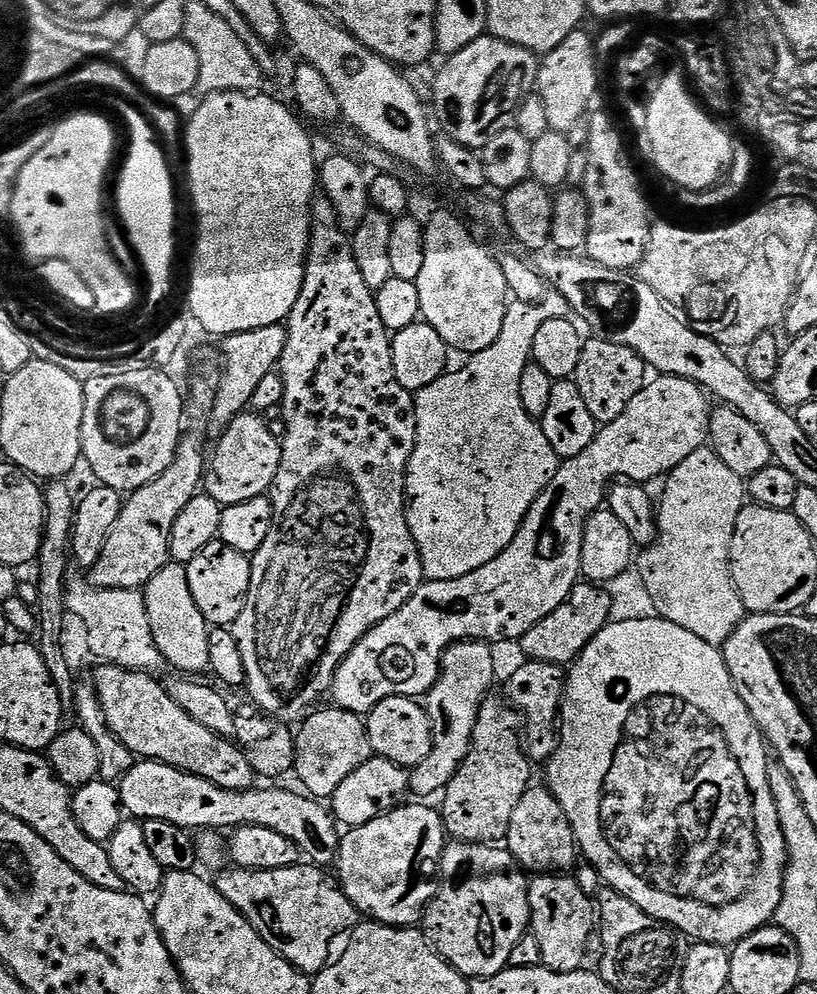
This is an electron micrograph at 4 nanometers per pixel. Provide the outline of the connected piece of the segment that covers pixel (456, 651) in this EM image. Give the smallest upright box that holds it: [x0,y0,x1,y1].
[410,640,496,797]

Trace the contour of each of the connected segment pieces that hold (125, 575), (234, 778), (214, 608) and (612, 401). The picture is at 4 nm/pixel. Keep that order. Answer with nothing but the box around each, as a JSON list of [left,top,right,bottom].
[[87,434,206,590],[94,663,258,792],[186,542,251,628],[574,338,649,426]]

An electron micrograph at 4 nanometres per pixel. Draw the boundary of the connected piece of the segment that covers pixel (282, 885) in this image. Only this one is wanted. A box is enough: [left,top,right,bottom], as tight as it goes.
[215,862,358,974]

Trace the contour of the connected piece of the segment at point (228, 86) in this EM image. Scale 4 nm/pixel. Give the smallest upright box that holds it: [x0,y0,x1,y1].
[183,2,262,97]

